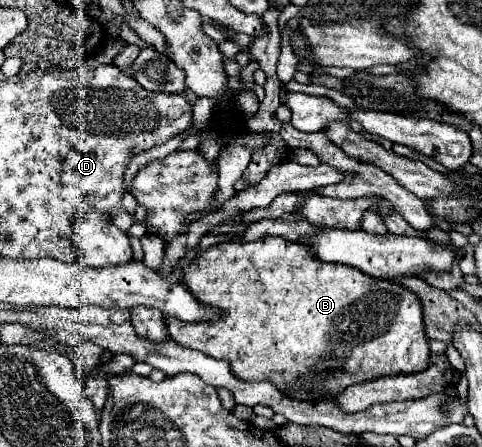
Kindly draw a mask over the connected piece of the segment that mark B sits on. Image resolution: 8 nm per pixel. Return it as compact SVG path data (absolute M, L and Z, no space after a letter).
M263 236L255 242L231 242L229 240L229 242L221 242L217 246L211 246L199 258L195 258L187 266L183 266L181 284L191 288L191 292L195 292L195 296L199 296L199 300L203 300L203 304L211 304L213 308L221 308L223 316L219 316L219 320L215 320L211 324L183 324L181 320L175 320L173 316L165 316L169 336L185 348L205 352L211 358L227 360L231 366L231 372L237 378L243 378L245 382L269 380L285 396L293 398L293 400L303 400L303 402L333 400L335 396L339 396L339 392L343 392L345 388L349 388L353 384L361 384L361 382L367 382L367 380L373 380L379 376L391 376L391 374L399 376L399 372L415 374L415 372L421 372L429 366L431 352L429 352L429 342L427 342L427 336L423 330L423 308L421 308L419 298L413 292L409 292L407 288L403 288L399 284L377 284L377 280L373 276L367 276L367 274L363 274L351 266L319 262L317 258L313 258L313 254L303 244L289 242L281 236Z

